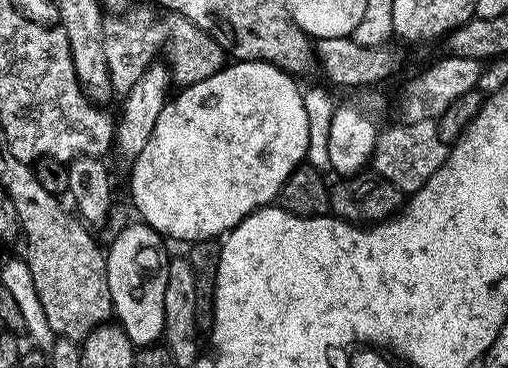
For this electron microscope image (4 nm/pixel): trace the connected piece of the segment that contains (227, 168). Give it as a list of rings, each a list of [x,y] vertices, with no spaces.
[[[235,60],[232,63],[232,66],[231,63],[224,65],[216,74],[197,84],[182,87],[176,98],[175,95],[168,97],[167,103],[161,108],[161,116],[157,116],[157,124],[153,124],[153,136],[149,136],[149,144],[145,144],[145,148],[141,148],[141,152],[130,163],[131,202],[139,209],[138,217],[148,226],[152,226],[158,234],[162,234],[164,239],[176,238],[179,242],[190,244],[215,240],[226,235],[234,226],[241,224],[245,216],[249,216],[260,206],[272,205],[282,192],[285,180],[289,180],[289,176],[298,166],[304,165],[309,148],[309,116],[305,114],[303,90],[295,83],[298,81],[271,62]]]

